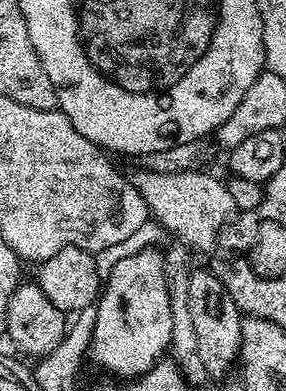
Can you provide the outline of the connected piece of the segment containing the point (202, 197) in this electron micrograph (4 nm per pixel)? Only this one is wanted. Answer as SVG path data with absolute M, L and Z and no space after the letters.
M139 167L138 172L129 173L130 185L144 198L151 217L166 228L171 237L190 246L195 251L210 251L217 238L222 223L236 212L232 194L225 183L202 170L189 172L169 172L160 174Z

